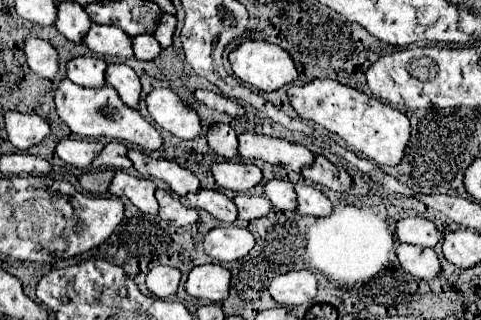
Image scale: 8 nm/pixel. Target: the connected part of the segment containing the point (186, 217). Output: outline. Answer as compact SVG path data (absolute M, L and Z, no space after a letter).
M157 189L157 203L159 203L159 217L163 217L165 221L183 227L183 225L191 225L197 221L197 209L185 207L181 201L173 199L167 191Z

